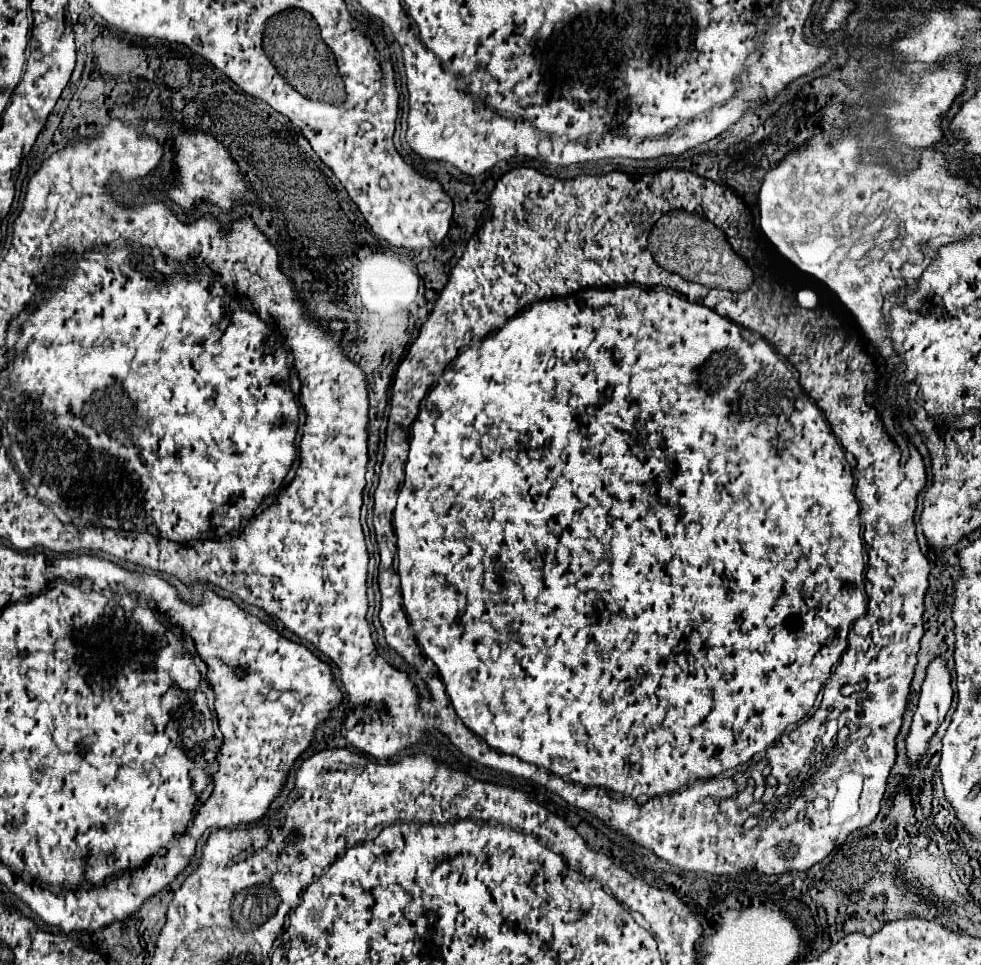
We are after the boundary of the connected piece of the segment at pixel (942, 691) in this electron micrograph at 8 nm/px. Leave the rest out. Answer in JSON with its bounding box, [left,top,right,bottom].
[906,658,952,762]

